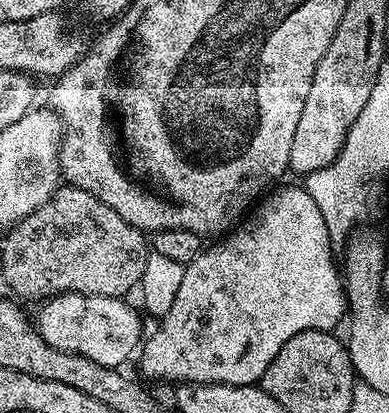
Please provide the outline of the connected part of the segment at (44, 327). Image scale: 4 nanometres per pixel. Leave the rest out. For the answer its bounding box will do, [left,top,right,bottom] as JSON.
[33,293,144,369]

